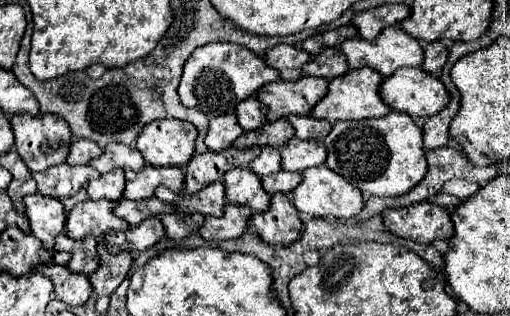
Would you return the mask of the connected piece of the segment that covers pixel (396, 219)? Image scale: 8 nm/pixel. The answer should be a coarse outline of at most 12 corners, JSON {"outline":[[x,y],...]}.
{"outline":[[430,202],[386,210],[384,226],[418,244],[448,240],[448,210]]}

